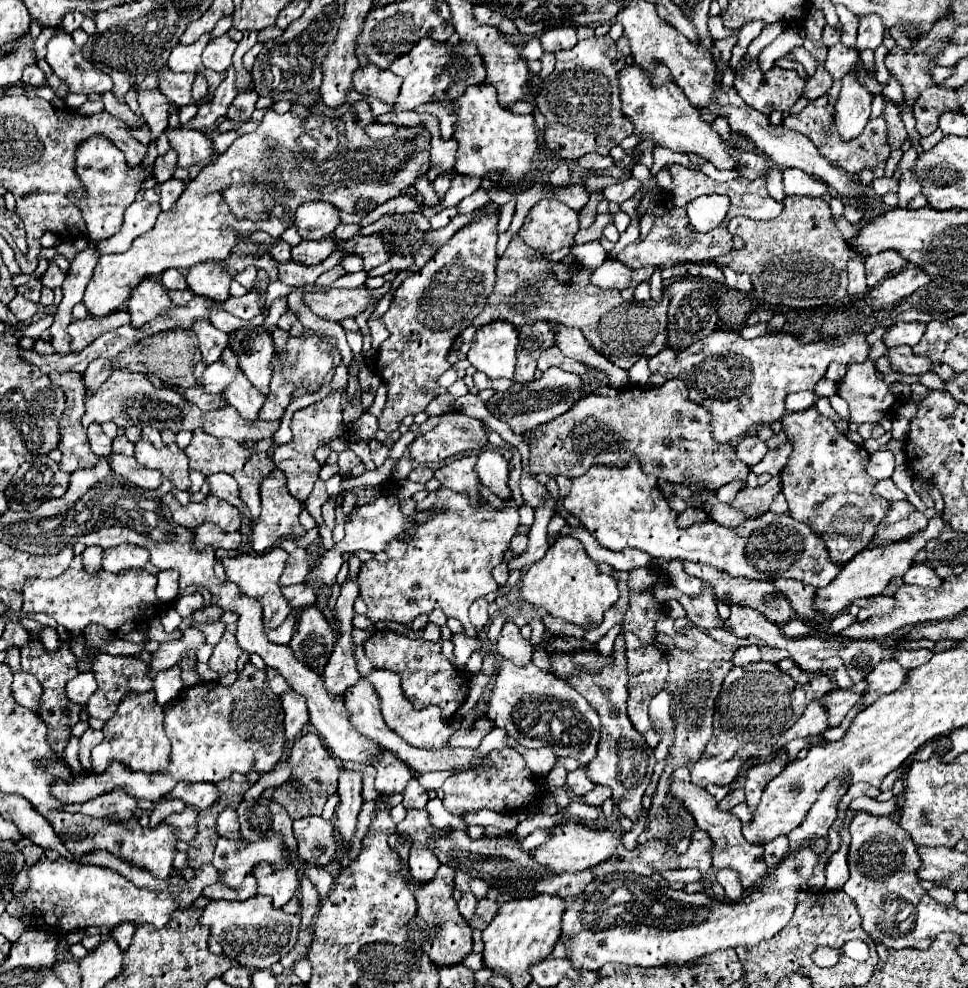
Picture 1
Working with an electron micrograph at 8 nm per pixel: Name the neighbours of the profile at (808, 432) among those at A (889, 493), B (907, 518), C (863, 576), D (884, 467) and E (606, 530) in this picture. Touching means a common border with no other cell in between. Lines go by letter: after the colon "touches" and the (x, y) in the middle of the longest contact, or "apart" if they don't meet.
A: touches (879, 495)
B: touches (878, 525)
C: touches (854, 555)
D: touches (868, 472)
E: touches (818, 534)

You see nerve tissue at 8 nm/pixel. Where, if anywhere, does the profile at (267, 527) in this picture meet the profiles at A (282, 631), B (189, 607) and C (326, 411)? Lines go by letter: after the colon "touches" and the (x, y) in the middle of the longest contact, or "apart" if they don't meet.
A: apart
B: apart
C: touches (286, 485)

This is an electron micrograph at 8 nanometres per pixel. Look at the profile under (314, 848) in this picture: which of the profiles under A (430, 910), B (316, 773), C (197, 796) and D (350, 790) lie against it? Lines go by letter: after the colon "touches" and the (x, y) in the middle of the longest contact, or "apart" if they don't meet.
A: apart
B: touches (306, 816)
C: apart
D: touches (339, 835)

